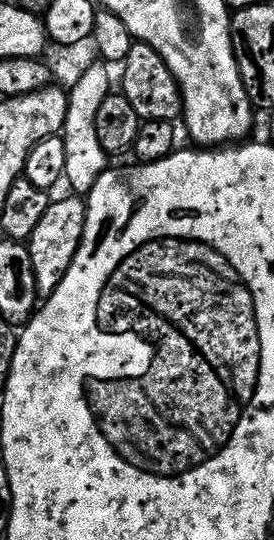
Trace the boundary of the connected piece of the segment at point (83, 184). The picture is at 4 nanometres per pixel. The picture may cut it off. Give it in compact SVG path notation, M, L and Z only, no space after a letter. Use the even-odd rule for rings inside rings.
M101 61L93 64L79 83L69 91L69 105L67 119L62 129L62 136L67 147L67 167L65 168L64 180L74 194L88 195L99 183L106 169L110 168L111 158L103 151L99 144L99 135L96 134L95 118L99 115L100 104L112 94L110 68Z

